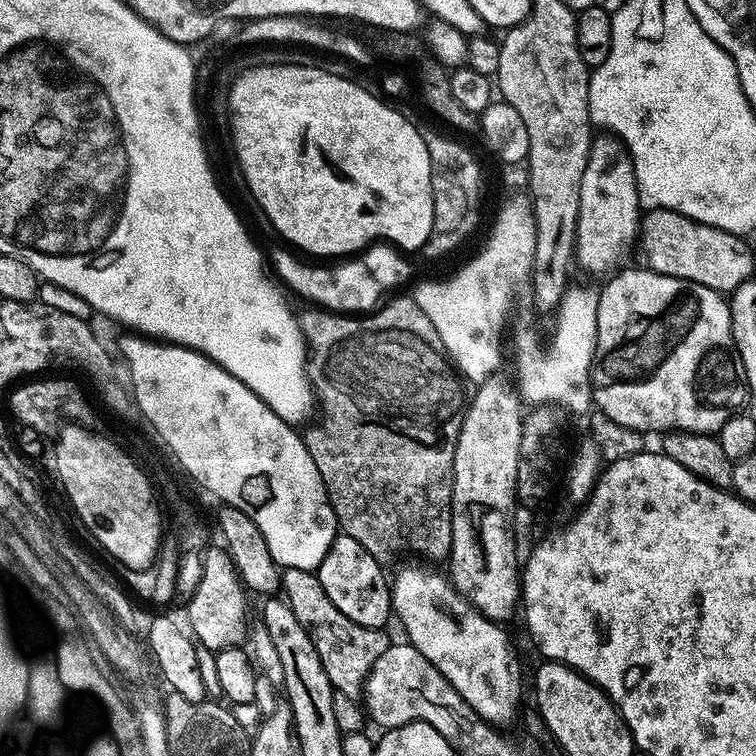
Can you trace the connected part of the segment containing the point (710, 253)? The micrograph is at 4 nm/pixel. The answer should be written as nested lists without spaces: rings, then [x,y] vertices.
[[[667,208],[647,211],[638,234],[638,246],[642,248],[649,271],[693,281],[721,294],[730,294],[753,275],[754,258],[746,243],[743,237],[732,234],[728,229],[698,223],[693,217]]]

